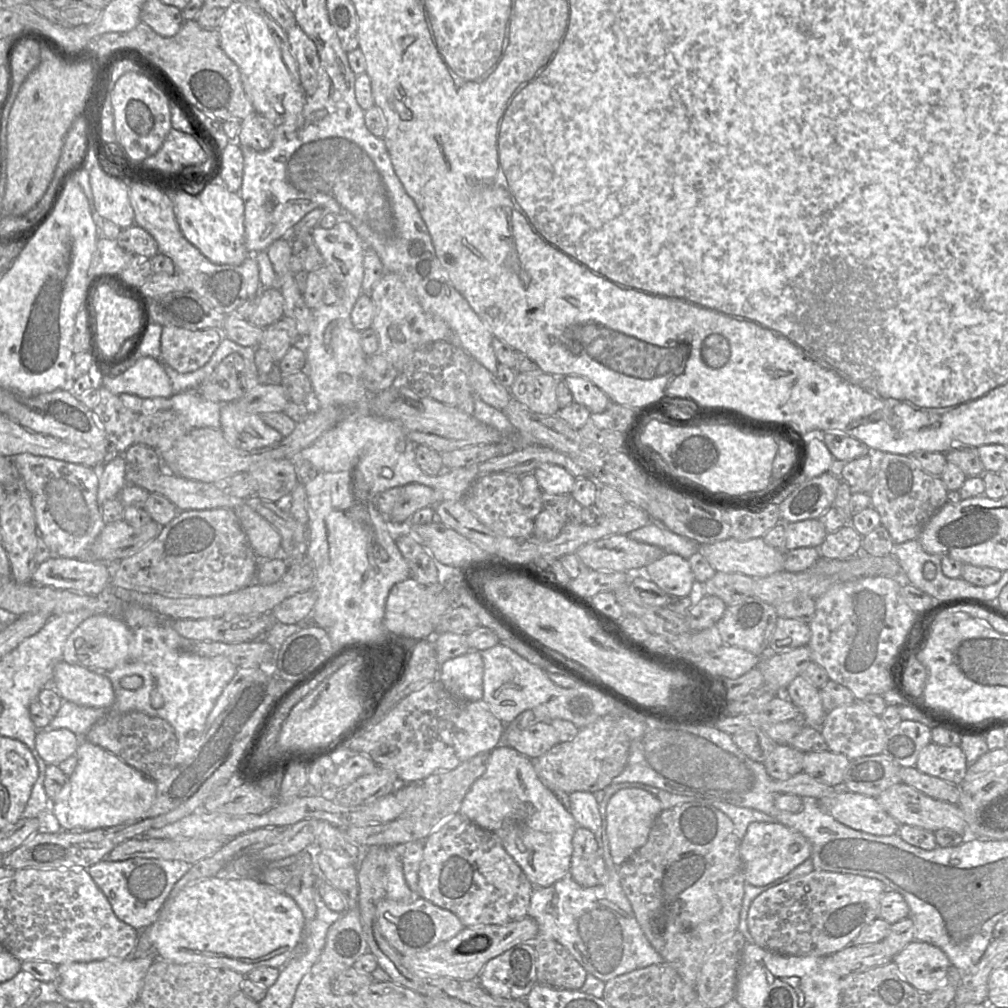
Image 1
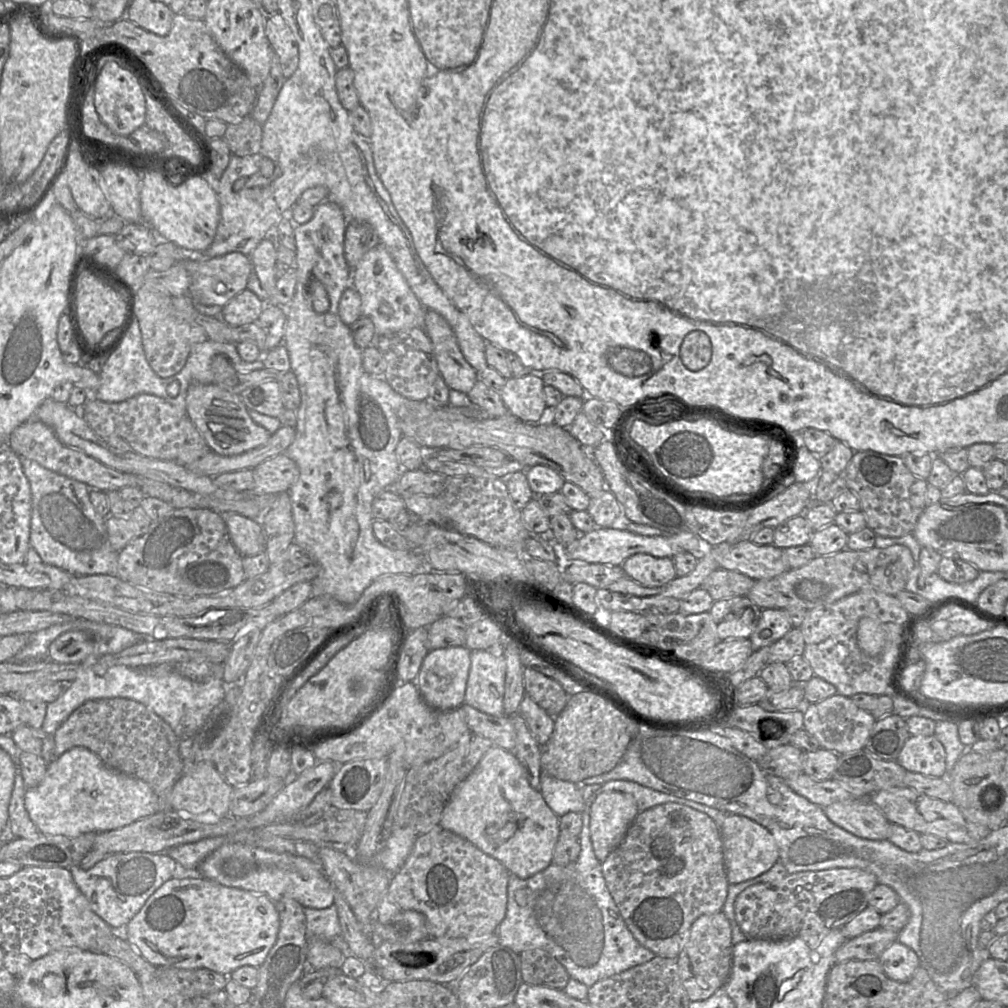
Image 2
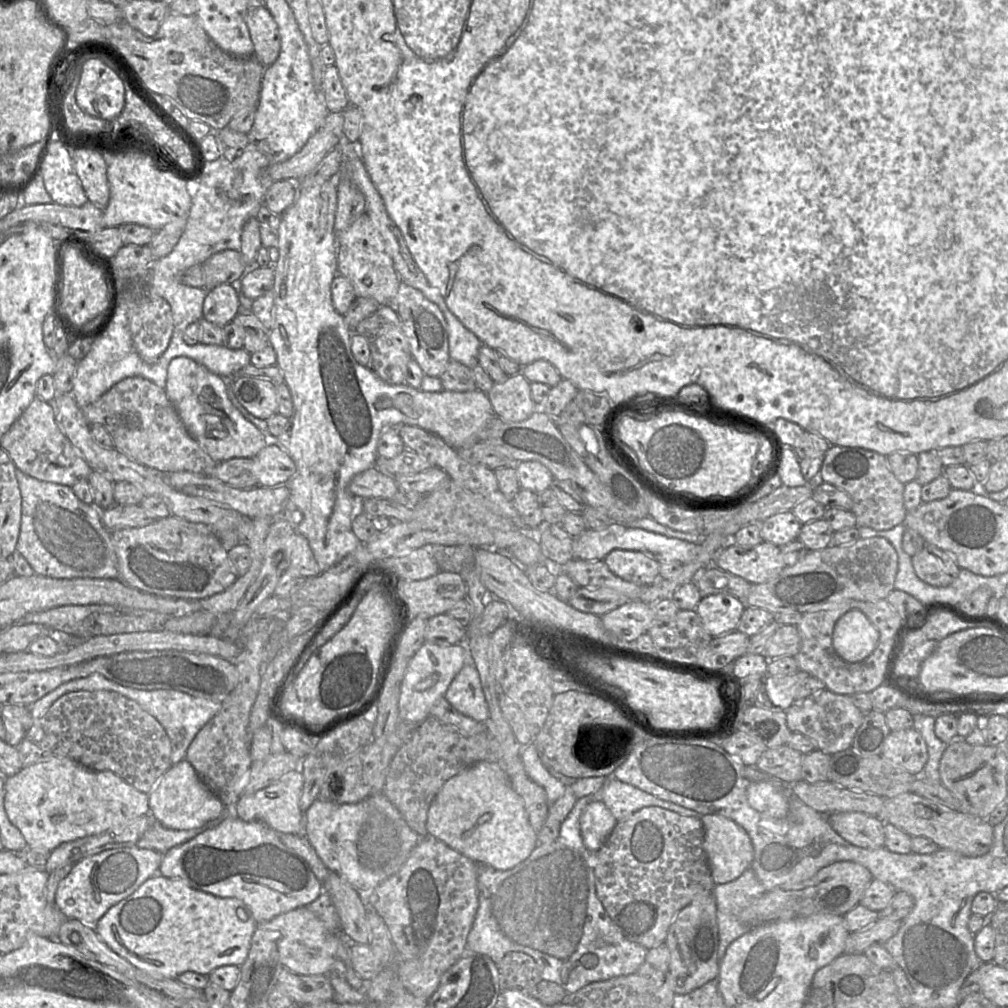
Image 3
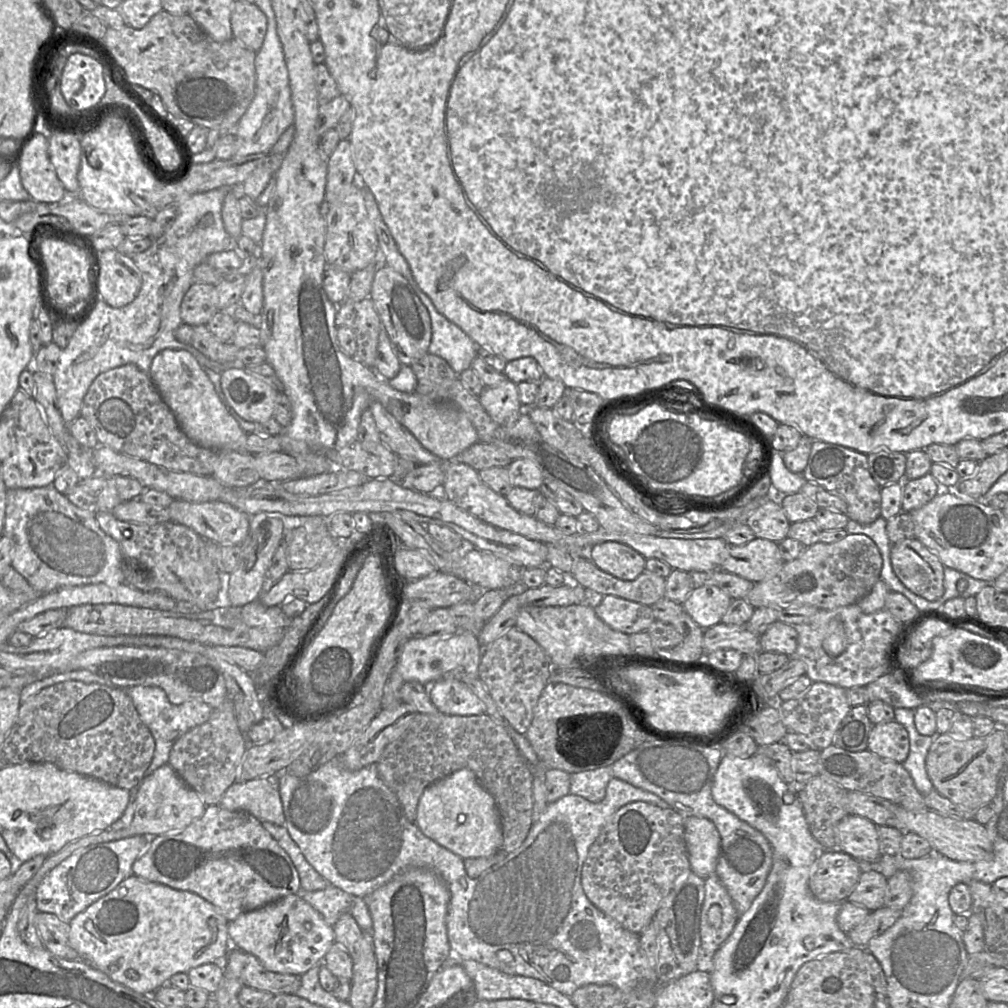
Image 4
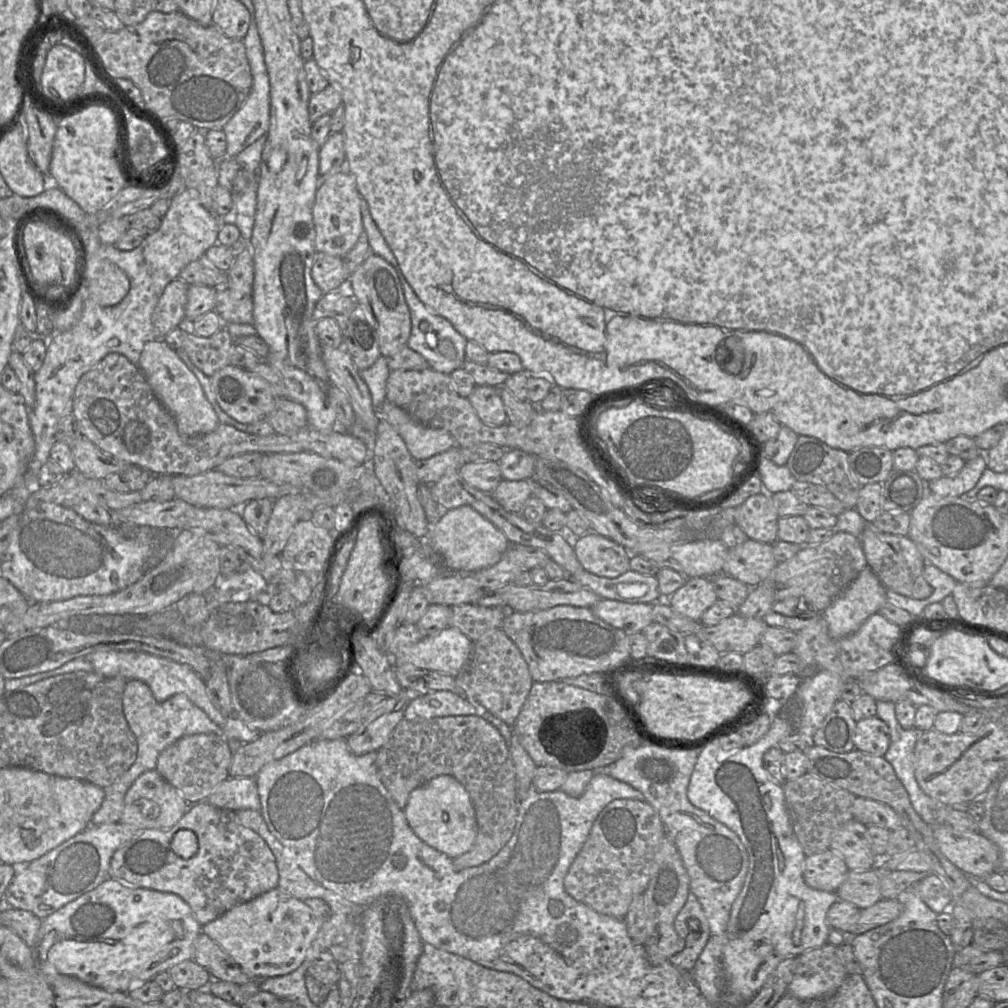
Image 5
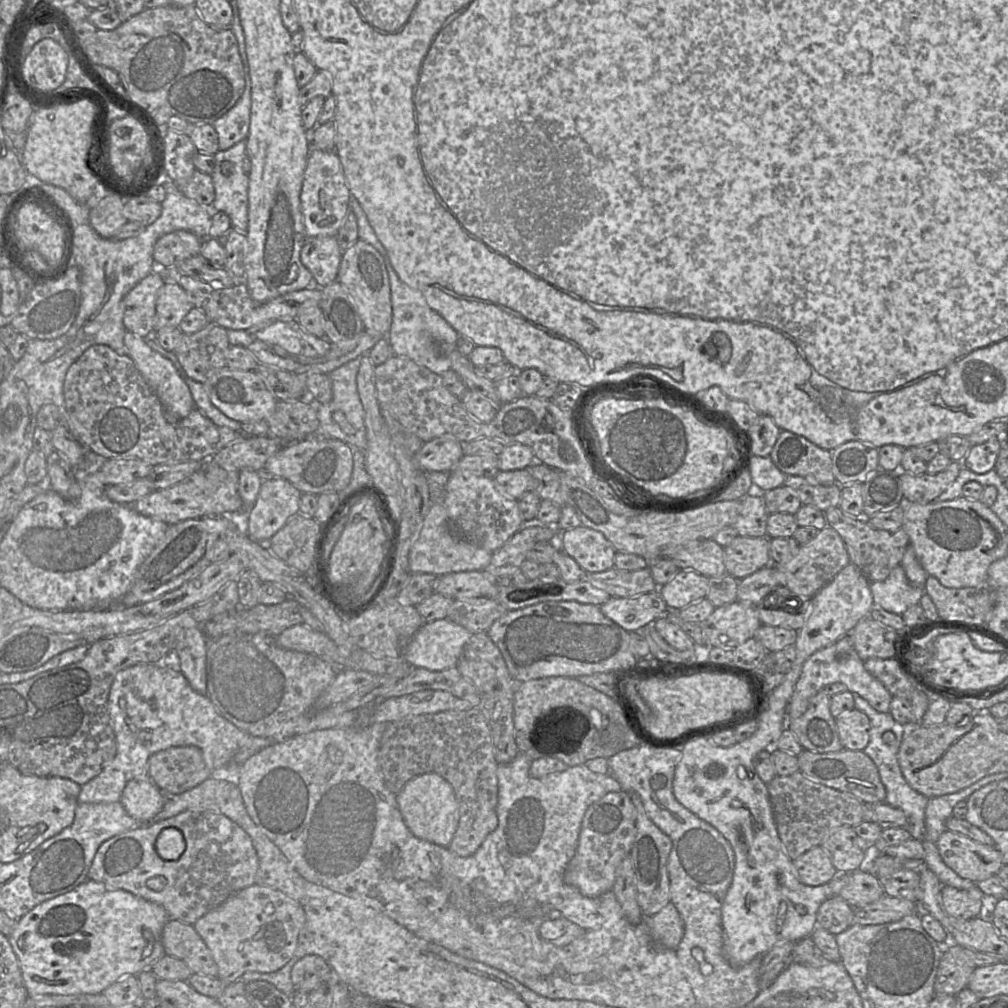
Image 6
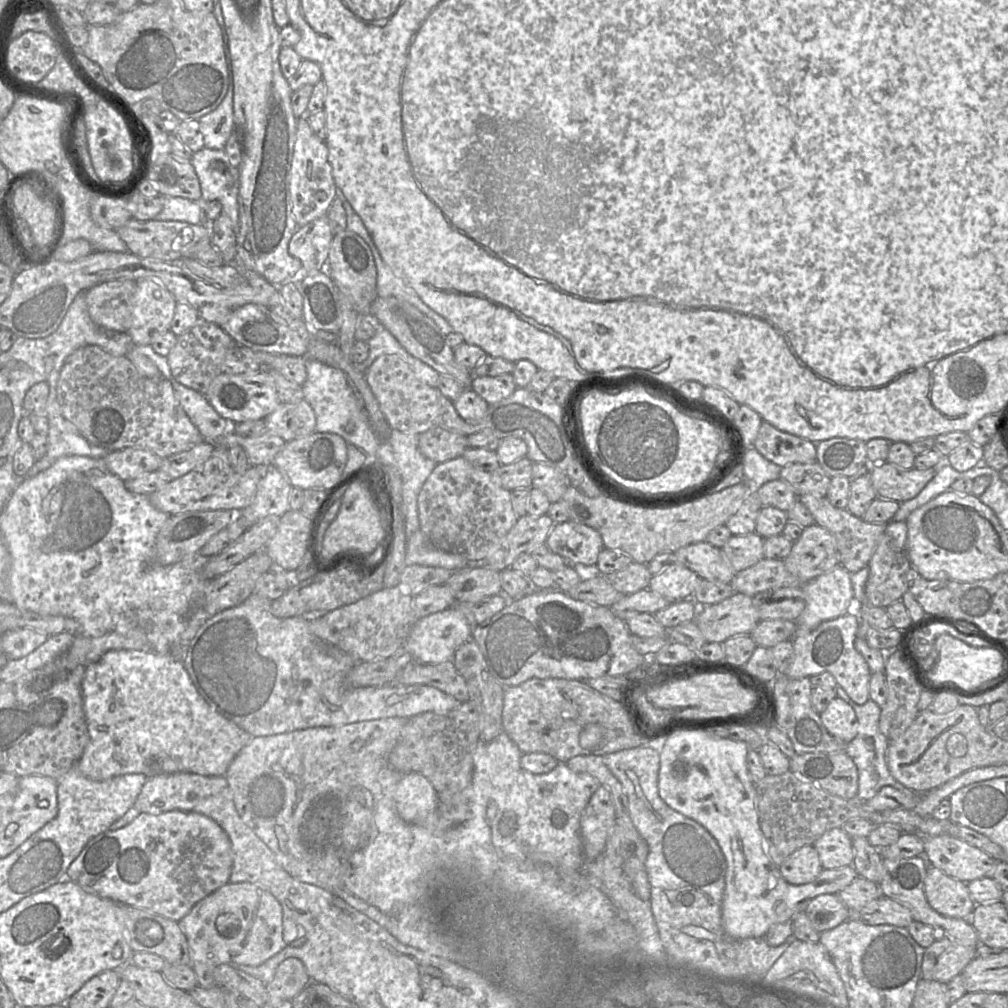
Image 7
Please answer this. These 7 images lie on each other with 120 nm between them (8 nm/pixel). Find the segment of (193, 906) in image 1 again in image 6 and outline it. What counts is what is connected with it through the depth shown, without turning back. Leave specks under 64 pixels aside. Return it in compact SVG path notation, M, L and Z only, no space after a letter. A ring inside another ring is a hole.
M88 880L70 892L44 901L17 920L9 942L18 958L30 998L45 995L102 993L127 976L136 976L165 954L162 931L170 919L166 910L125 890Z

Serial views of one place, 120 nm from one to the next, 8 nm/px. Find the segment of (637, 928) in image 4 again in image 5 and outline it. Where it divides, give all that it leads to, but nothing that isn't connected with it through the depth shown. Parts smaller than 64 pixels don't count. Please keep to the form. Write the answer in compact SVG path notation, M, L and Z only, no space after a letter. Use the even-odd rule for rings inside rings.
M611 801L594 821L587 840L571 864L564 879L565 889L595 911L624 919L634 897L644 893L658 870L655 854L665 836L663 822L646 801Z

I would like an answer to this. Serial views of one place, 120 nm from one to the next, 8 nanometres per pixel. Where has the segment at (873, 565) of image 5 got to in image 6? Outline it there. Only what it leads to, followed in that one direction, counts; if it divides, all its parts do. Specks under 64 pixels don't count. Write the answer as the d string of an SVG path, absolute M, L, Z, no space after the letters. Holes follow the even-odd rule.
M830 507L824 512L827 526L841 536L850 563L856 565L870 581L887 579L892 570L901 564L904 552L909 545L909 537L901 528L897 531L875 529L863 517L855 517L842 511L839 507Z

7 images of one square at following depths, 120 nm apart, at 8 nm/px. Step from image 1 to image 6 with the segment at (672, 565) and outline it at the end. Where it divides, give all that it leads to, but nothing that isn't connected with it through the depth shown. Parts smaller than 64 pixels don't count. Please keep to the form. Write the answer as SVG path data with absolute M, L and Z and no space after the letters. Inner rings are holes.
M581 525L563 531L557 544L586 573L603 572L614 566L614 556L617 553L614 546L602 533L591 528Z

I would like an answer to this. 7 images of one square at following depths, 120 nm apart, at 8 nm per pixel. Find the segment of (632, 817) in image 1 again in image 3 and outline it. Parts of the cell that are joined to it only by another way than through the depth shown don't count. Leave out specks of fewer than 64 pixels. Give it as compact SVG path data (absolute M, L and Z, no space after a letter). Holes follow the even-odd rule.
M601 801L589 803L580 818L580 833L586 848L597 852L607 841L618 820Z

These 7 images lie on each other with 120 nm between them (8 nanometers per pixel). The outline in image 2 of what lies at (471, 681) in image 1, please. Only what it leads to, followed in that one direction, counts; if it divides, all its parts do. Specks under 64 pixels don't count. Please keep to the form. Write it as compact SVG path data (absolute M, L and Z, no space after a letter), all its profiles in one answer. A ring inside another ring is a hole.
M465 646L431 650L413 683L429 707L439 711L453 710L464 704L470 665L471 651Z

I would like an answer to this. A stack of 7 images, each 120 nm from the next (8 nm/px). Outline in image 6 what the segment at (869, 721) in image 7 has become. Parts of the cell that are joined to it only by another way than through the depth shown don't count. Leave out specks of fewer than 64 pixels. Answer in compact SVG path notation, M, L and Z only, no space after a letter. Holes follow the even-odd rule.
M854 695L855 708L864 712L870 720L870 741L863 752L869 756L877 766L881 782L886 789L884 803L902 810L907 818L906 829L911 838L923 841L925 839L925 809L929 798L915 791L905 780L898 762L898 751L906 733L906 727L889 714L877 711L865 699Z

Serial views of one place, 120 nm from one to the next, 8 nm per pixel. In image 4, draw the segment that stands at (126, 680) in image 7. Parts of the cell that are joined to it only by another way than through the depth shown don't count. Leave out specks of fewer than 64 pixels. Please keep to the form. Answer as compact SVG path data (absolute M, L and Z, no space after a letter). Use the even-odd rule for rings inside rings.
M133 686L121 689L130 697L141 721L148 727L155 740L155 751L146 776L160 766L166 765L173 744L192 728L208 721L214 711L208 704L196 698L188 699L179 705L172 704L166 693L155 686Z

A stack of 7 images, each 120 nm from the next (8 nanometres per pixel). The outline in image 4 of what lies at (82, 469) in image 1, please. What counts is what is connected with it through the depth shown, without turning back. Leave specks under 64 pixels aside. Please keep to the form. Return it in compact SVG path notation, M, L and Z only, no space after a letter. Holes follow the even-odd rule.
M53 485L46 487L15 488L7 491L4 519L4 533L11 538L11 568L20 573L33 590L43 594L51 593L61 588L104 583L108 586L117 586L125 582L123 570L123 556L119 543L107 535L98 525L95 513L77 507L69 501L66 495L60 493Z

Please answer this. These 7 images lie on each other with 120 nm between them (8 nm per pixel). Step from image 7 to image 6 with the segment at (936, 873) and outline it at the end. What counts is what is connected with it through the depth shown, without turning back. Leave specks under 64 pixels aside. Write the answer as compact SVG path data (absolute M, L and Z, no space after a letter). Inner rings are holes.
M943 885L941 902L944 911L959 920L968 920L980 915L982 901L972 896L968 891Z

